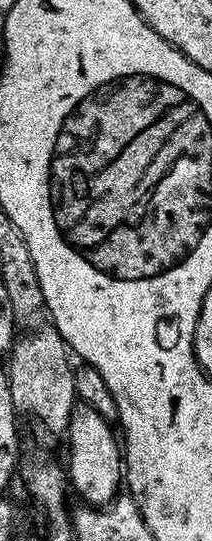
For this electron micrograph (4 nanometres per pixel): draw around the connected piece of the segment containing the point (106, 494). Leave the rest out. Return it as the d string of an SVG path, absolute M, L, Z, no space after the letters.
M79 403L71 413L65 430L67 449L71 454L65 460L65 469L69 474L69 485L84 497L91 507L108 505L114 501L121 489L125 477L125 465L121 460L121 445L117 435L110 430L110 422L104 420L93 407Z

